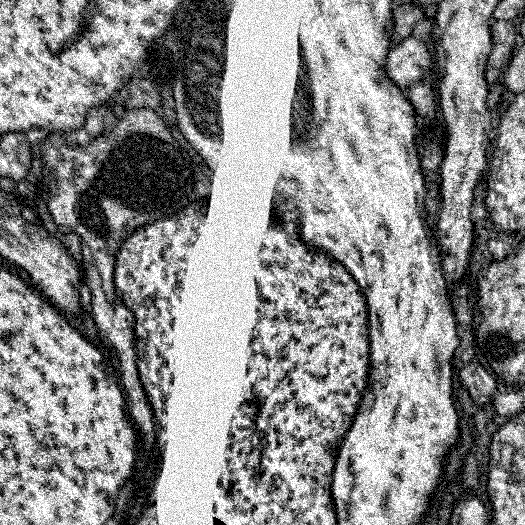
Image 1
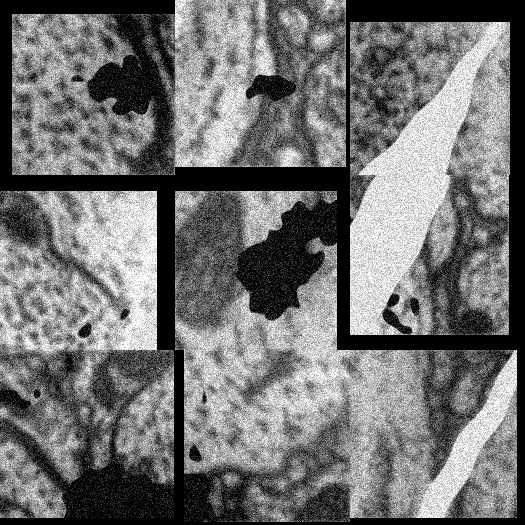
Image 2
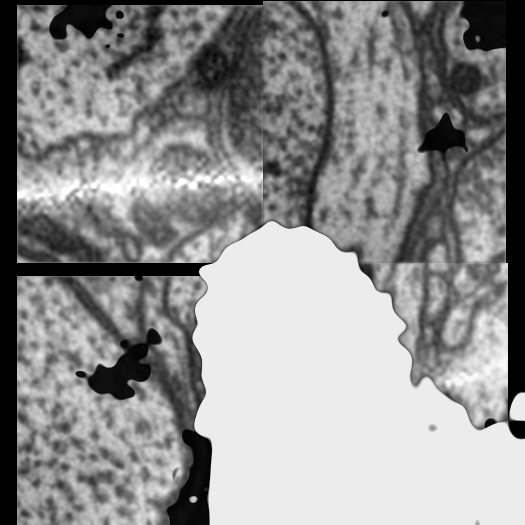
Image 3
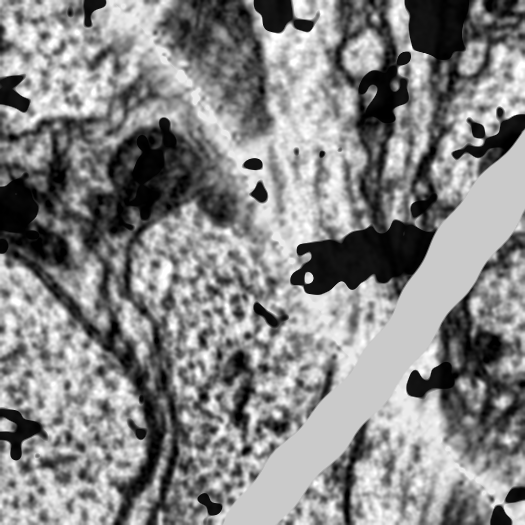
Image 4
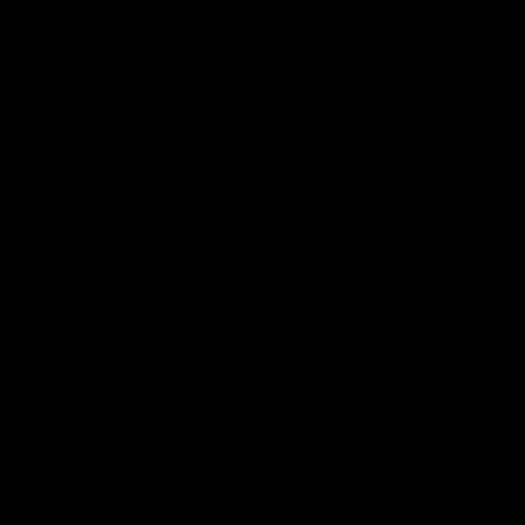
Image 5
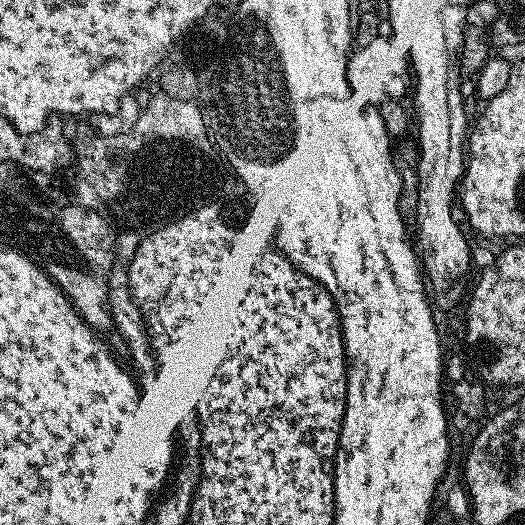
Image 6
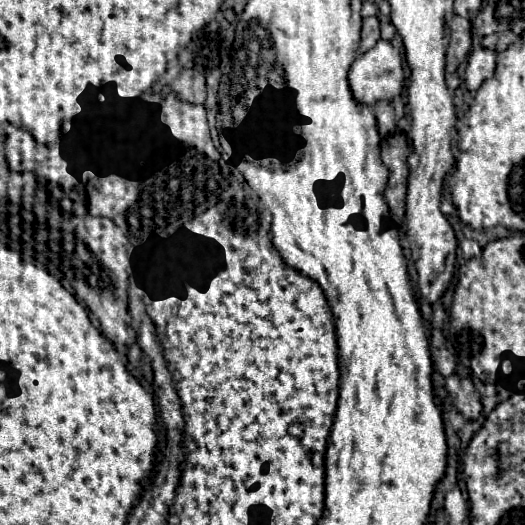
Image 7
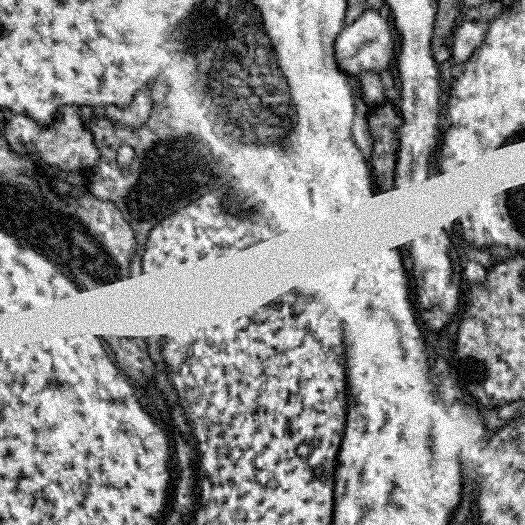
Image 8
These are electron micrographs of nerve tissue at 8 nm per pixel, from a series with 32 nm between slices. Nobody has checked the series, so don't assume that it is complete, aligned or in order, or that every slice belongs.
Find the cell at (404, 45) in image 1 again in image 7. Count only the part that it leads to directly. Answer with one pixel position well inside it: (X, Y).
(378, 75)

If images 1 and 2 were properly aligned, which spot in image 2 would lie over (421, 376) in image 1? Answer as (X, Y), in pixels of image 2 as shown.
(237, 17)

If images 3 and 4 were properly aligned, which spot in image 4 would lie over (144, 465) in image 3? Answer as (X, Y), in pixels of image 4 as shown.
(107, 450)

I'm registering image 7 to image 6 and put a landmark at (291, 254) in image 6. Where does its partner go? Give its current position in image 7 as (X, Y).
(281, 247)

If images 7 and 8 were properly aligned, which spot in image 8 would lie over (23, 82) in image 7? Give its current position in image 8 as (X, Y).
(22, 70)

